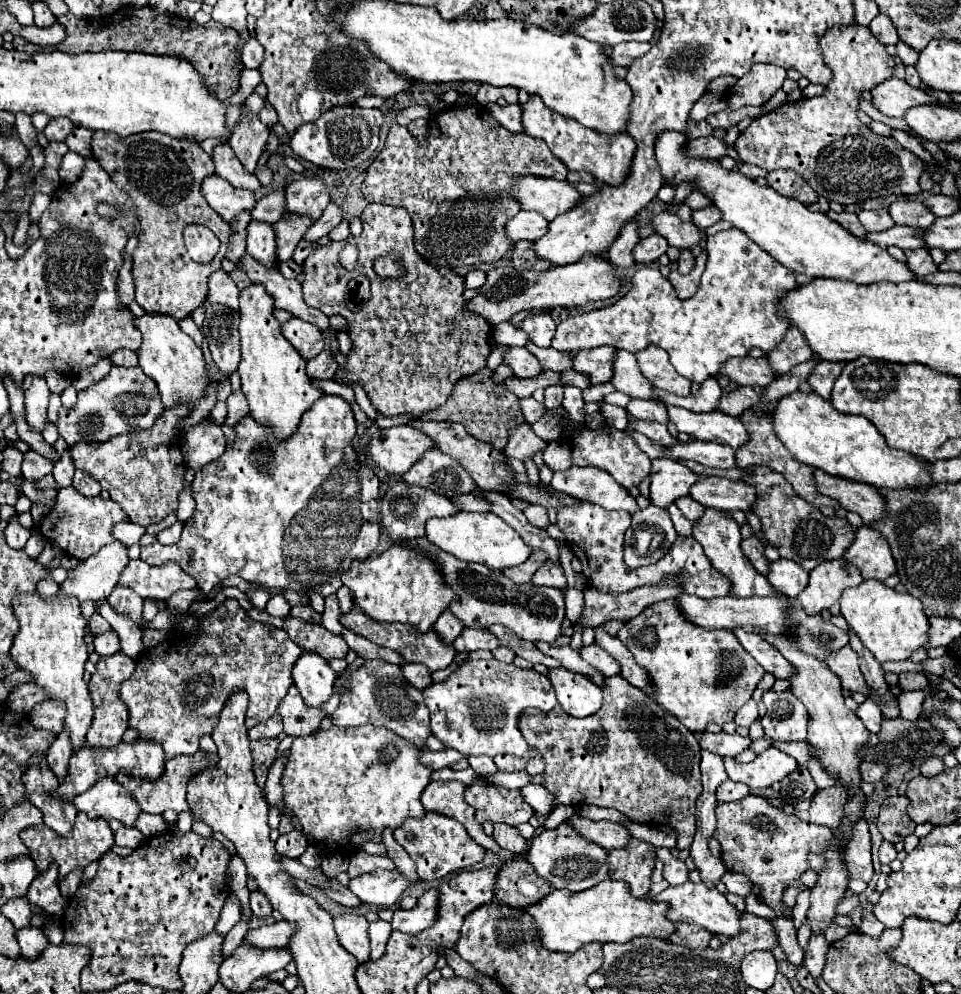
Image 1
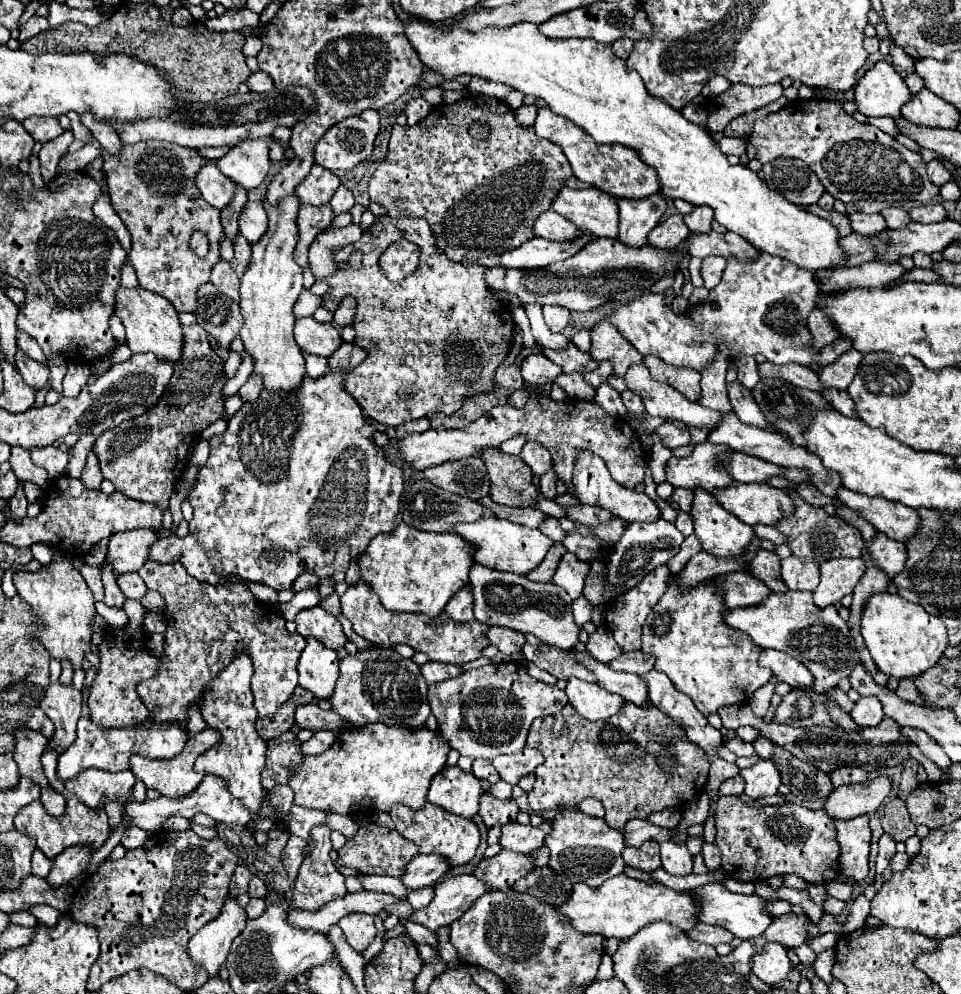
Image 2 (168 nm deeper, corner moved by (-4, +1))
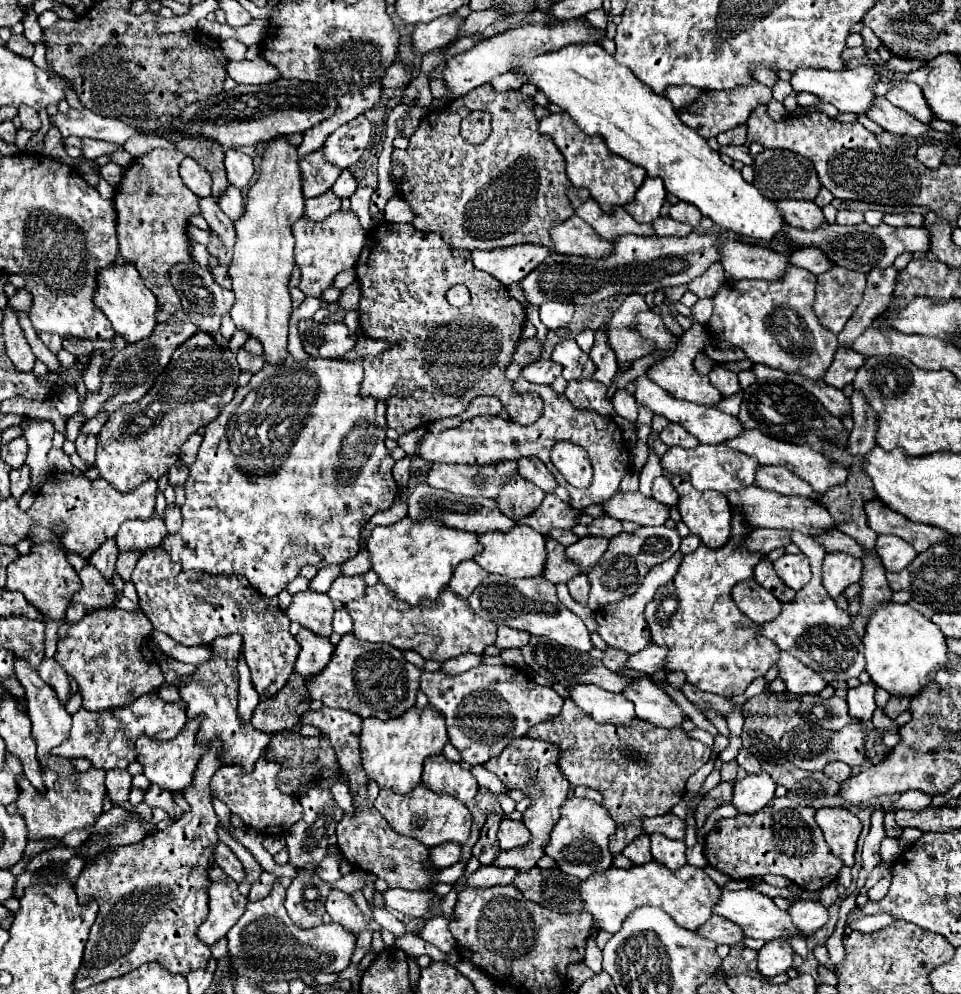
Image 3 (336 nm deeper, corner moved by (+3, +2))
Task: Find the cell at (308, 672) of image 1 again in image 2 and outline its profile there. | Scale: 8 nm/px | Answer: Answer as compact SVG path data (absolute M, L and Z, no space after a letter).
M307 639L307 647L299 659L299 685L315 695L315 699L327 699L339 677L339 657L317 639Z

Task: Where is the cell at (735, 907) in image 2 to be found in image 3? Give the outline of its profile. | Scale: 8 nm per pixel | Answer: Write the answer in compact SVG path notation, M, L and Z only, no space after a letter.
M720 888L720 892L722 892L722 894L720 894L720 900L718 900L718 904L714 904L712 912L714 912L716 916L724 916L724 918L732 920L734 924L738 924L738 926L742 928L742 932L744 932L746 938L760 938L760 940L770 942L770 940L774 940L774 938L786 938L786 936L790 936L790 934L800 934L798 928L792 924L790 914L784 912L784 910L780 910L780 908L772 902L772 898L760 894L760 892L752 890L752 888L736 890L736 892L726 890L726 888Z

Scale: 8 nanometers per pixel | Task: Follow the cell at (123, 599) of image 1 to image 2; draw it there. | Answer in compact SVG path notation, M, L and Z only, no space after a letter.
M123 573L123 577L119 577L117 583L119 583L119 587L127 599L141 601L141 597L147 591L147 587L143 585L143 579L137 573Z

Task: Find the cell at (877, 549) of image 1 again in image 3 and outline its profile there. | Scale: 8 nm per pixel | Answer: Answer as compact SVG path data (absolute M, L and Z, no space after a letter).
M884 534L878 536L876 540L876 552L886 572L900 572L916 556L916 550L908 542L900 540L898 536L884 536Z

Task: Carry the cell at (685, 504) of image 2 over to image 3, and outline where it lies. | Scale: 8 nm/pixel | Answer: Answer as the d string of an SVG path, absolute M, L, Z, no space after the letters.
M660 476L660 478L654 480L652 498L658 500L658 502L664 502L666 506L676 506L676 502L678 502L678 492L672 488L670 480L666 480L664 476Z

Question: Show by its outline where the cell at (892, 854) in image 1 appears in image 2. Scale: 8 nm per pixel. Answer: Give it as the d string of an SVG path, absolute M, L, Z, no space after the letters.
M883 833L881 839L879 839L879 855L877 855L877 863L875 863L877 875L881 875L881 873L887 869L891 857L893 857L895 853L897 853L897 851L895 851L895 839L891 839L891 835Z

